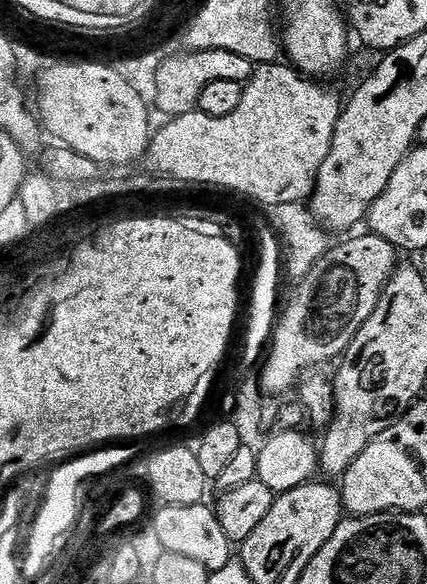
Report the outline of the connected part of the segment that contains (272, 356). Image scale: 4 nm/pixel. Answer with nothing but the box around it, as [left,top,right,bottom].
[260,232,399,389]

